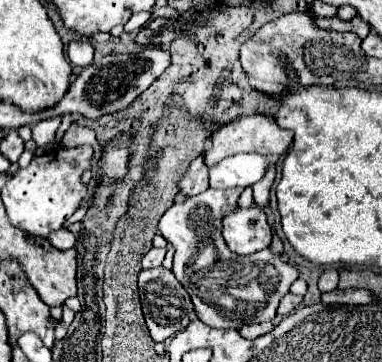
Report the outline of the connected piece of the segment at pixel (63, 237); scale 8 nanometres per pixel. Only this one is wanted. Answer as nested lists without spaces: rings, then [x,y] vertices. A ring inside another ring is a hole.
[[[69,229],[53,231],[53,233],[49,235],[49,241],[51,241],[51,245],[53,245],[55,249],[61,249],[61,251],[65,251],[65,249],[73,249],[75,243],[77,243],[75,235],[73,235]]]

